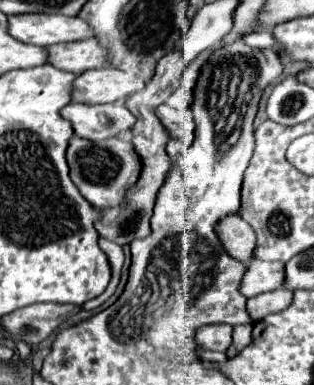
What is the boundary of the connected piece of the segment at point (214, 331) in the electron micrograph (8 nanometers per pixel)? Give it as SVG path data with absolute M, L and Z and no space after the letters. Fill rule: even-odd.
M211 324L211 326L201 326L197 330L195 340L199 342L199 346L207 348L207 350L217 350L217 352L225 352L231 346L231 332L233 328L229 324Z

